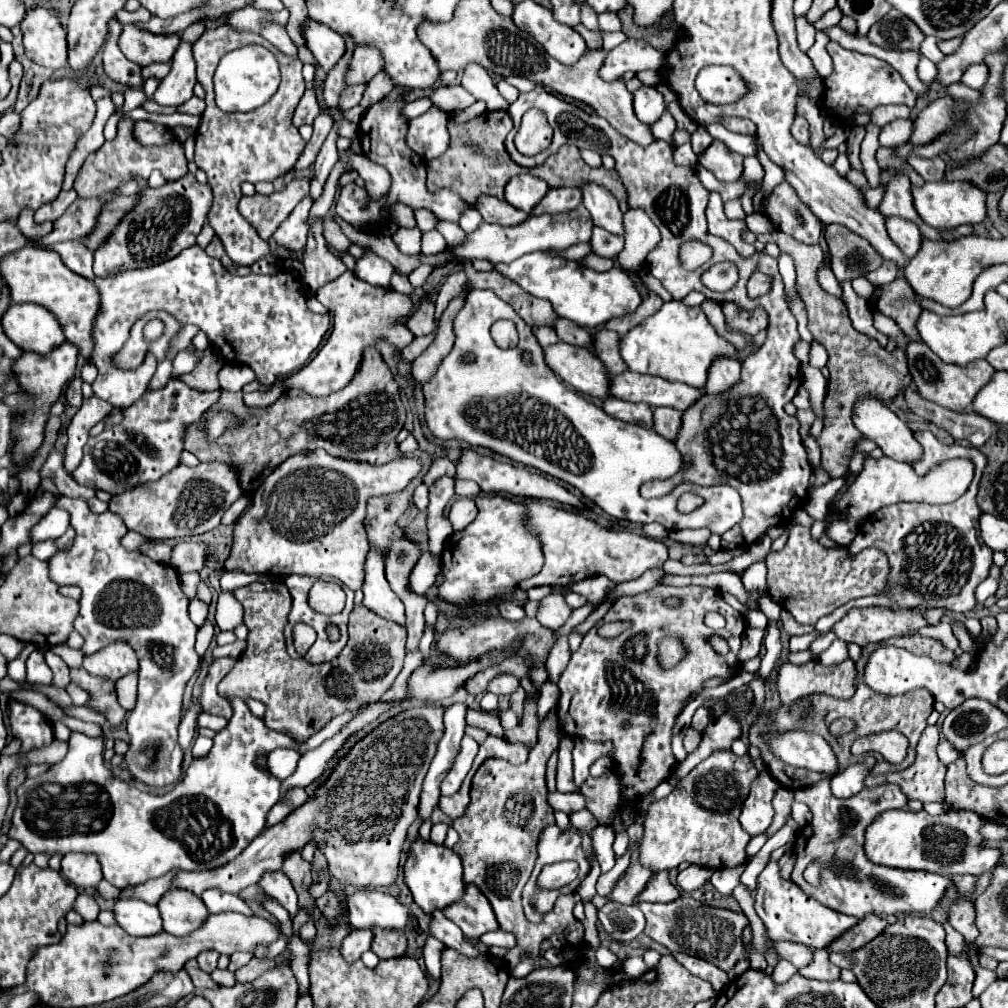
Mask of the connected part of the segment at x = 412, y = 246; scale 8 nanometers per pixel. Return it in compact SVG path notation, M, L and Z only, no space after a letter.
M398 228L398 230L392 234L392 240L394 240L394 244L398 246L398 250L400 250L402 254L418 254L420 236L422 236L422 232L420 232L418 228L414 228L414 230Z

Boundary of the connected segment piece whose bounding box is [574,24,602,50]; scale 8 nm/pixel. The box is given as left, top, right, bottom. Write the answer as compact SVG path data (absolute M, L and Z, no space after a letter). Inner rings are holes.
M582 24L574 26L574 30L576 30L584 40L586 40L586 46L588 46L590 50L600 48L600 38L602 38L602 34L600 34L600 32L588 32L588 28L584 28Z

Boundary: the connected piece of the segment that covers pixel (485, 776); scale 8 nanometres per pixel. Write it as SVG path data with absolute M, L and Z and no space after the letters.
M550 710L542 720L538 742L532 748L528 762L514 766L500 758L486 760L472 778L470 804L466 812L462 818L456 818L452 822L454 830L460 834L460 840L452 850L462 858L464 882L478 886L482 894L486 894L500 928L514 932L518 938L518 946L504 956L504 962L510 970L526 952L534 956L536 968L548 966L546 960L538 958L540 944L556 933L556 930L565 930L576 921L573 908L577 902L581 902L578 893L559 896L553 909L543 916L539 924L533 924L524 918L520 904L520 892L534 868L538 834L542 828L555 824L554 810L550 810L550 804L546 802L548 790L544 782L544 770L550 754L558 748L558 742L560 722L556 712Z

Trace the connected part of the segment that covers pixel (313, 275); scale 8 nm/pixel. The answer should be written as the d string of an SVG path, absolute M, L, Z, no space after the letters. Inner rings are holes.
M322 220L308 232L308 244L304 248L304 284L310 294L316 294L326 282L338 278L346 272L346 266L338 256L328 250L328 244L322 236Z

